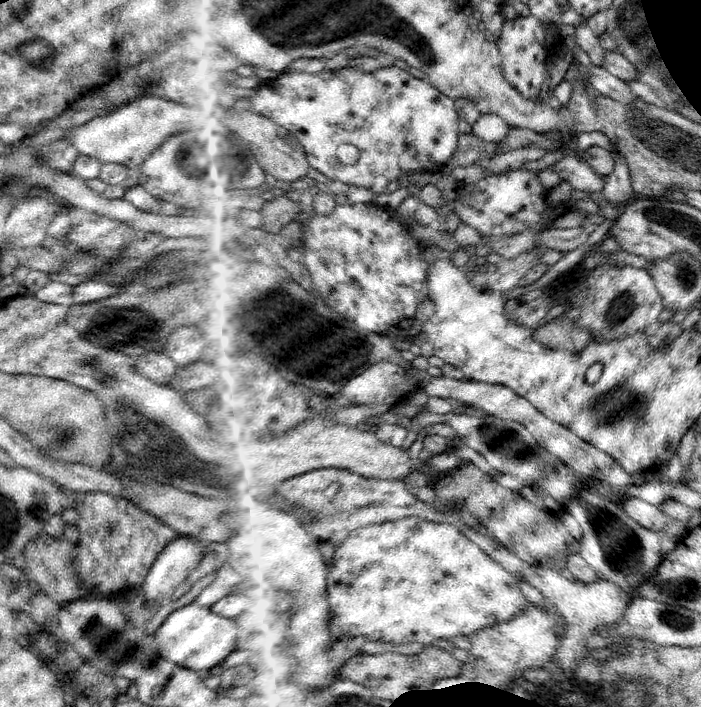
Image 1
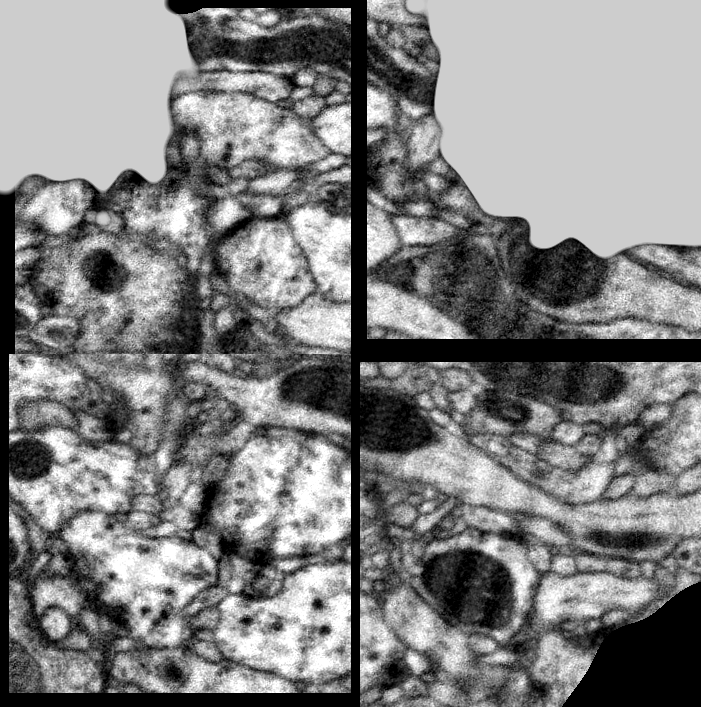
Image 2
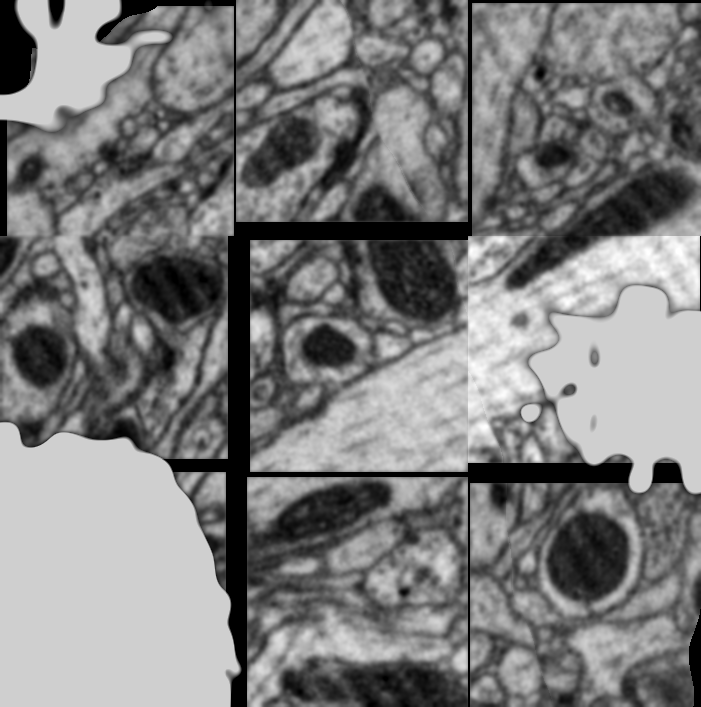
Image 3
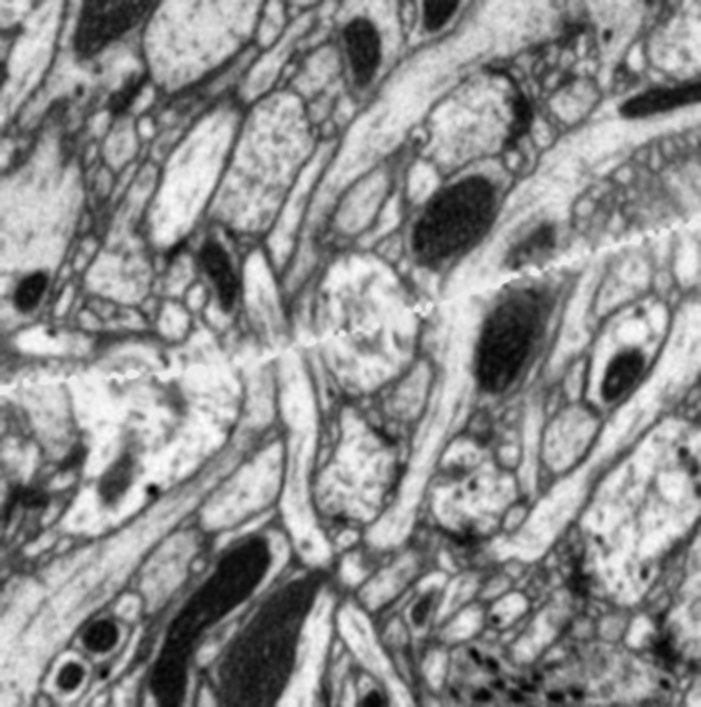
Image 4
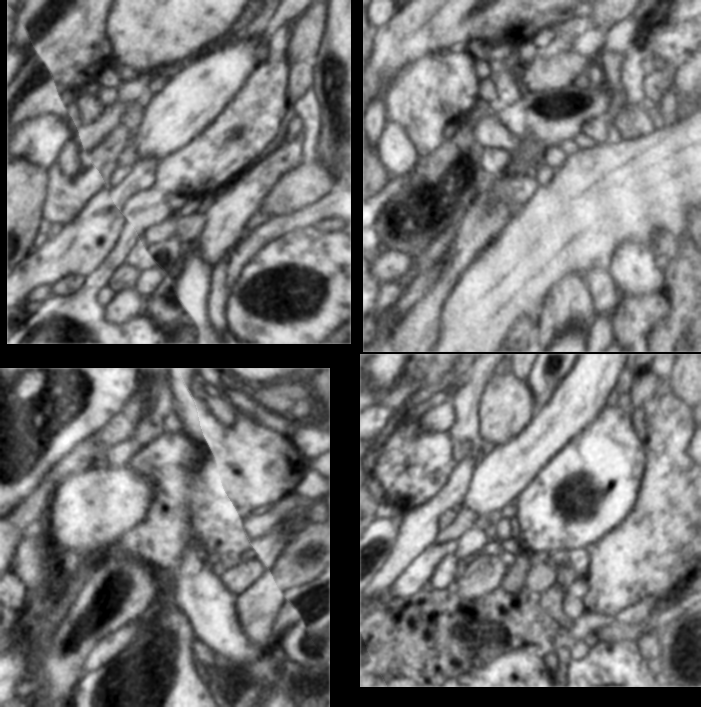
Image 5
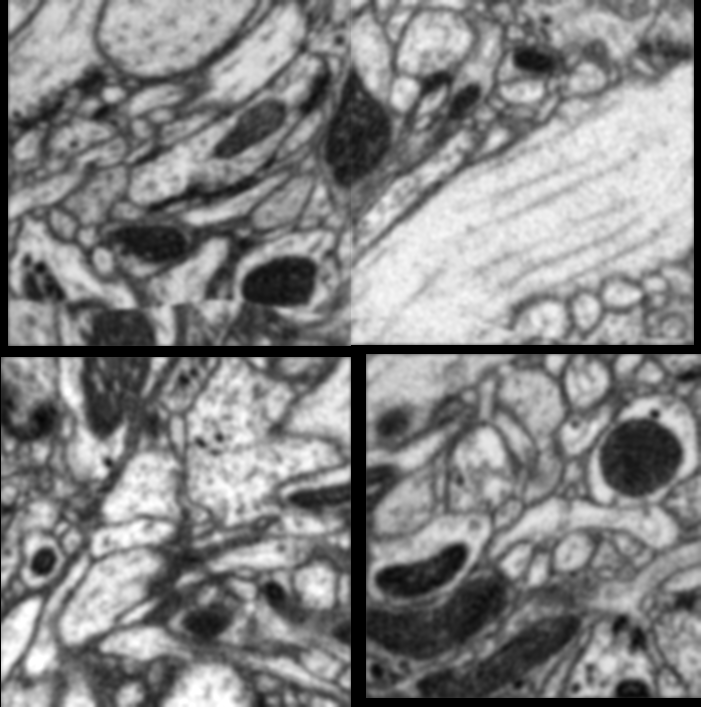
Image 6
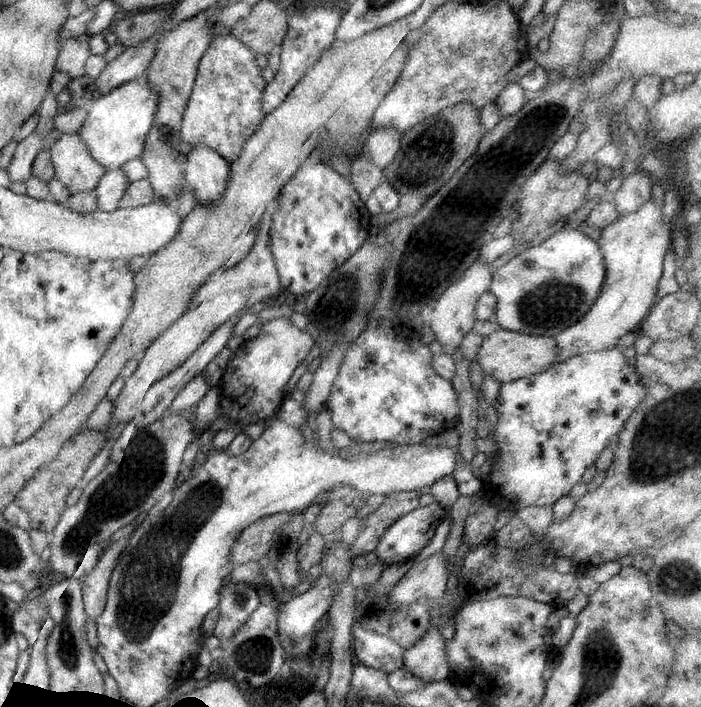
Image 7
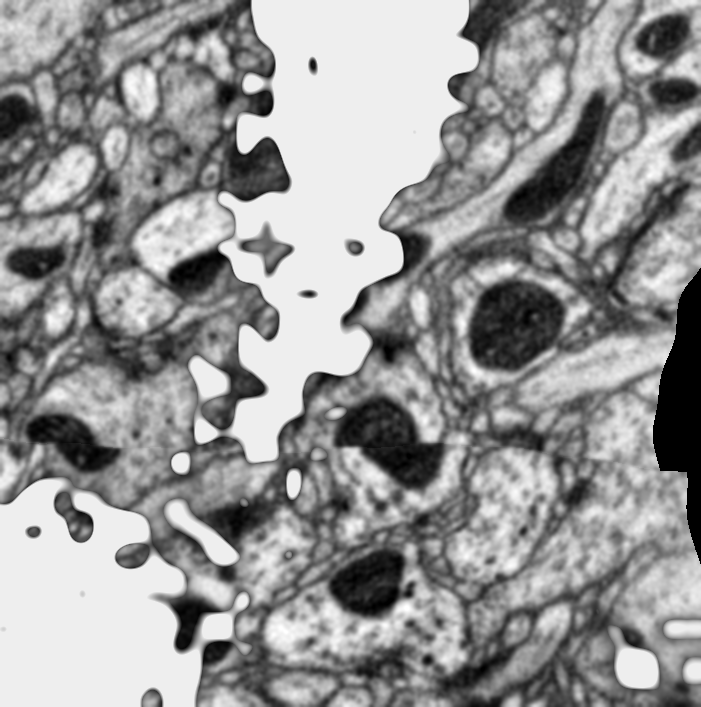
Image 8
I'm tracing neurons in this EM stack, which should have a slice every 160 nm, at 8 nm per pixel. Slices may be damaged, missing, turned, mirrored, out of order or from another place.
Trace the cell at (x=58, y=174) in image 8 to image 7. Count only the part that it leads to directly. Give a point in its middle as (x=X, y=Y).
(x=113, y=134)

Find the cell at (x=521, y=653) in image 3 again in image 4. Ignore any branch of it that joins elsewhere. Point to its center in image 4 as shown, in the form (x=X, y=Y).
(x=550, y=622)

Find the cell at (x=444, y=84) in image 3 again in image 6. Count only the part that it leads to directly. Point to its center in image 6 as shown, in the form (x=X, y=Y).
(x=430, y=43)

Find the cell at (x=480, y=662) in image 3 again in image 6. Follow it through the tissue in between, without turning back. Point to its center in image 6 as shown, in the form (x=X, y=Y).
(x=513, y=564)

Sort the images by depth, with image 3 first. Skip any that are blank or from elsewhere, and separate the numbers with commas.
3, 6, 5, 4, 7, 1, 2, 8

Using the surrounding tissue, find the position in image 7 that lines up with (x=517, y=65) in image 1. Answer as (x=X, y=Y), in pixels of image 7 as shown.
(x=505, y=612)

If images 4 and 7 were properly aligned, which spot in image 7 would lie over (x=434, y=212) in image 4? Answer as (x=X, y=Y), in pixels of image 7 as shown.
(x=400, y=143)

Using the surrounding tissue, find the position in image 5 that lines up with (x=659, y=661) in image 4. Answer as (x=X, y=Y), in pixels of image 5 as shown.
(x=564, y=615)

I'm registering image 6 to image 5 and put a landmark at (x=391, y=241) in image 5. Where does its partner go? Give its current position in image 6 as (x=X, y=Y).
(x=356, y=212)

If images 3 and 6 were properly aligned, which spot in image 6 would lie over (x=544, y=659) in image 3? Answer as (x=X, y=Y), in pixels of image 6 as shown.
(x=620, y=547)

